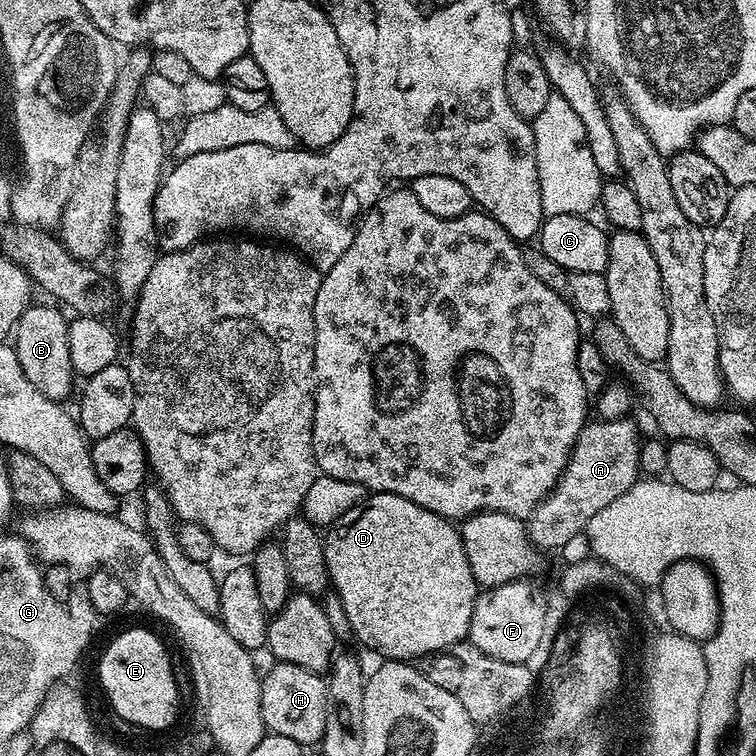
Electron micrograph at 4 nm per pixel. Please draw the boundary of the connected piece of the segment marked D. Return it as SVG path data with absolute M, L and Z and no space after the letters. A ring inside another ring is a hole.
M373 492L358 506L346 510L324 536L324 557L331 587L342 598L352 635L380 658L415 661L422 656L439 654L467 637L470 614L478 585L470 570L466 550L457 525L398 494Z

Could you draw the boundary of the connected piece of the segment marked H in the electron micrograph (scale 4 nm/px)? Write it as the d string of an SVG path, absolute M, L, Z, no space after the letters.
M276 662L271 666L260 681L260 709L265 729L271 735L294 738L294 742L305 746L319 745L326 730L328 686L325 677L293 664Z

